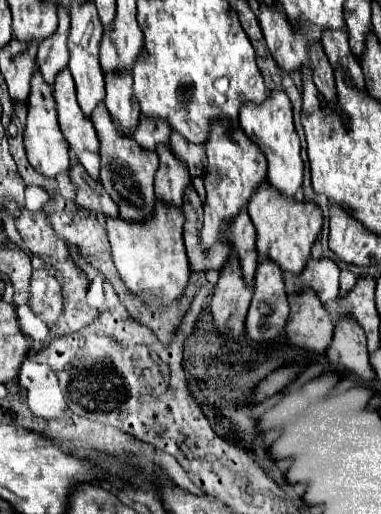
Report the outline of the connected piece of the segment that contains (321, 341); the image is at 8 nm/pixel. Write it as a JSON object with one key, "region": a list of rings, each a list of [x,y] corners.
{"region":[[[302,290],[288,296],[290,316],[286,322],[286,334],[292,344],[308,348],[312,352],[324,352],[332,338],[332,320],[314,290]]]}

